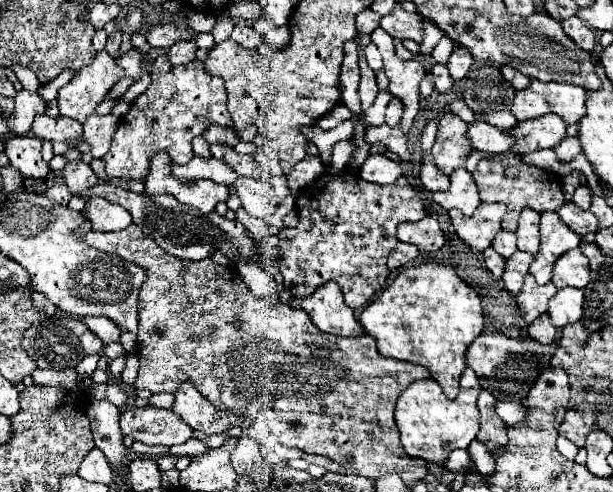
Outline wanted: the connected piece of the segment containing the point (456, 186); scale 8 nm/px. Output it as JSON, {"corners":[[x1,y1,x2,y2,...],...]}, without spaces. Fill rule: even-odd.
{"corners":[[459,167,449,175,449,181,451,185,447,191,433,193,435,203,443,209,459,209,463,215,471,215,481,203,471,173,465,167]]}

